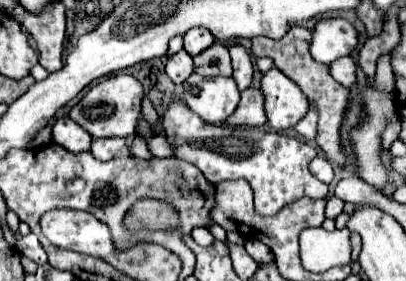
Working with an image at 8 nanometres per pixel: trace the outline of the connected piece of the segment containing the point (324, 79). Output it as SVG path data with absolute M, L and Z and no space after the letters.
M293 26L283 38L279 38L279 42L271 40L271 38L255 38L251 52L255 56L267 56L275 62L275 66L287 76L291 78L307 98L311 98L317 108L319 108L319 122L317 122L317 146L329 156L333 158L339 166L345 164L343 154L341 154L341 142L339 142L339 126L343 120L343 112L347 106L347 96L349 90L339 84L337 80L331 78L329 74L329 66L327 64L319 64L317 60L313 60L313 56L309 54L309 42L311 42L311 30L303 28L303 26Z

